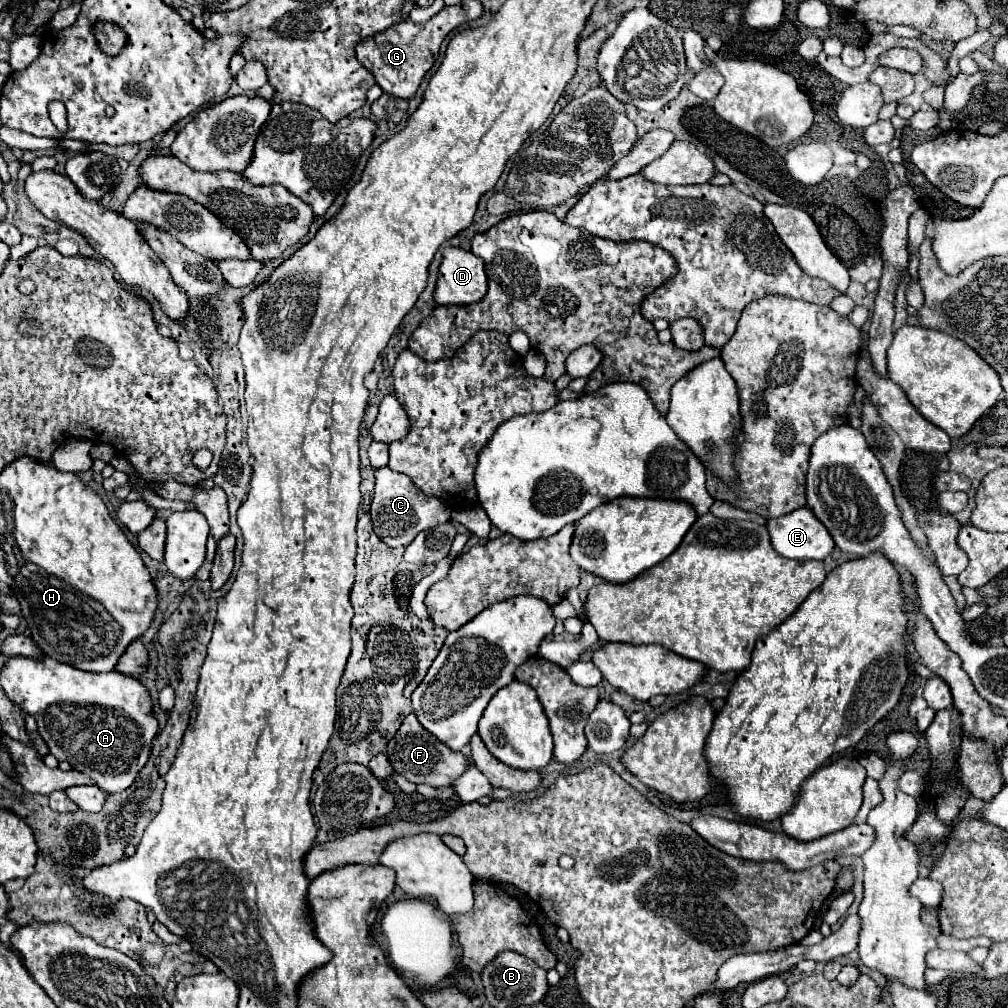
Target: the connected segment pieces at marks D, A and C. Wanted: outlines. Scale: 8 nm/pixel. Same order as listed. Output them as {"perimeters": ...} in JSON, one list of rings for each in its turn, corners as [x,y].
{"perimeters":[[[[445,248],[439,266],[435,304],[467,306],[479,302],[487,292],[487,276],[481,258],[461,248]]],[[[47,656],[45,660],[9,658],[1,672],[1,688],[11,702],[15,702],[23,712],[31,714],[37,720],[39,734],[49,746],[49,752],[59,762],[65,760],[75,770],[87,774],[107,794],[127,790],[139,770],[149,760],[153,738],[159,732],[159,722],[153,716],[153,702],[149,690],[135,676],[127,676],[117,670],[107,674],[81,672],[69,664],[61,664]]],[[[377,468],[375,470],[375,498],[371,504],[371,518],[373,518],[373,530],[375,534],[391,548],[409,546],[413,538],[429,528],[435,528],[451,518],[451,510],[435,496],[425,496],[419,488],[413,486],[413,482],[399,472],[393,472],[391,468]]]]}

